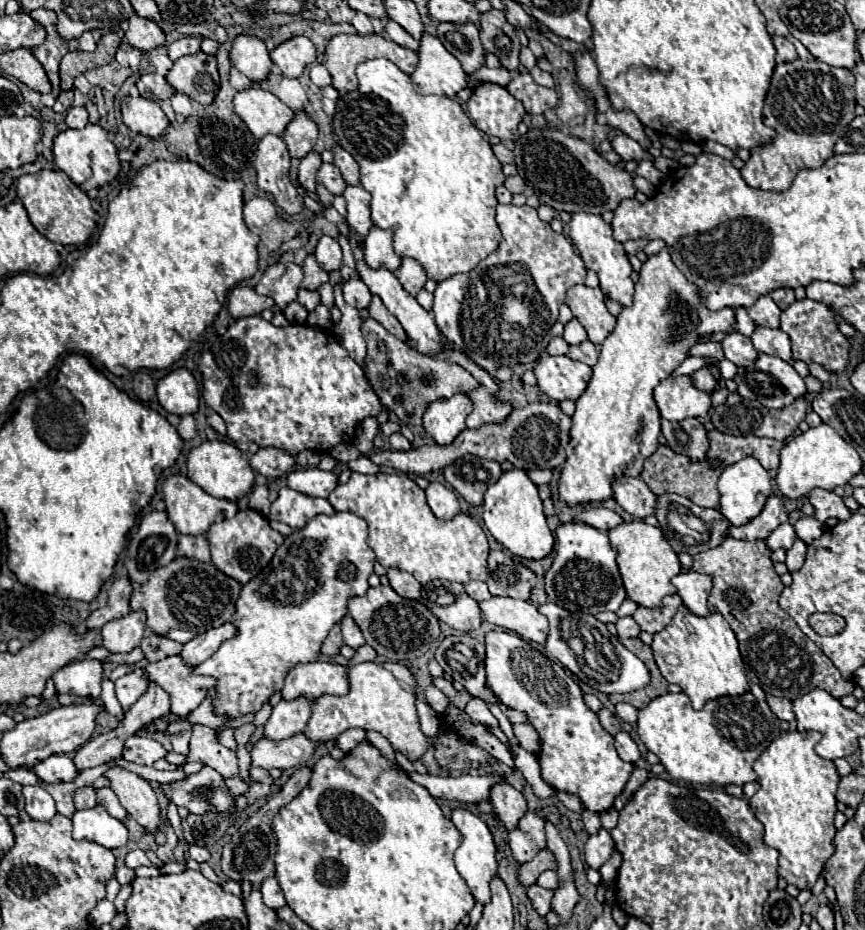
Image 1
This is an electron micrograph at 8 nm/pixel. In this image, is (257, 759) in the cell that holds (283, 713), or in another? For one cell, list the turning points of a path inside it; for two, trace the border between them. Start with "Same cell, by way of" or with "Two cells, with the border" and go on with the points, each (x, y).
Two cells, with the border (265, 738), (273, 739), (274, 741), (279, 741), (282, 739), (287, 739), (288, 737), (293, 737), (296, 733), (304, 732)

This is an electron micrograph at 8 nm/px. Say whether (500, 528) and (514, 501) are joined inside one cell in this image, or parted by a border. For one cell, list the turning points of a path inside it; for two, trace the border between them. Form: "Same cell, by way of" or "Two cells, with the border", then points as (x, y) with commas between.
Same cell, by way of (512, 515)

